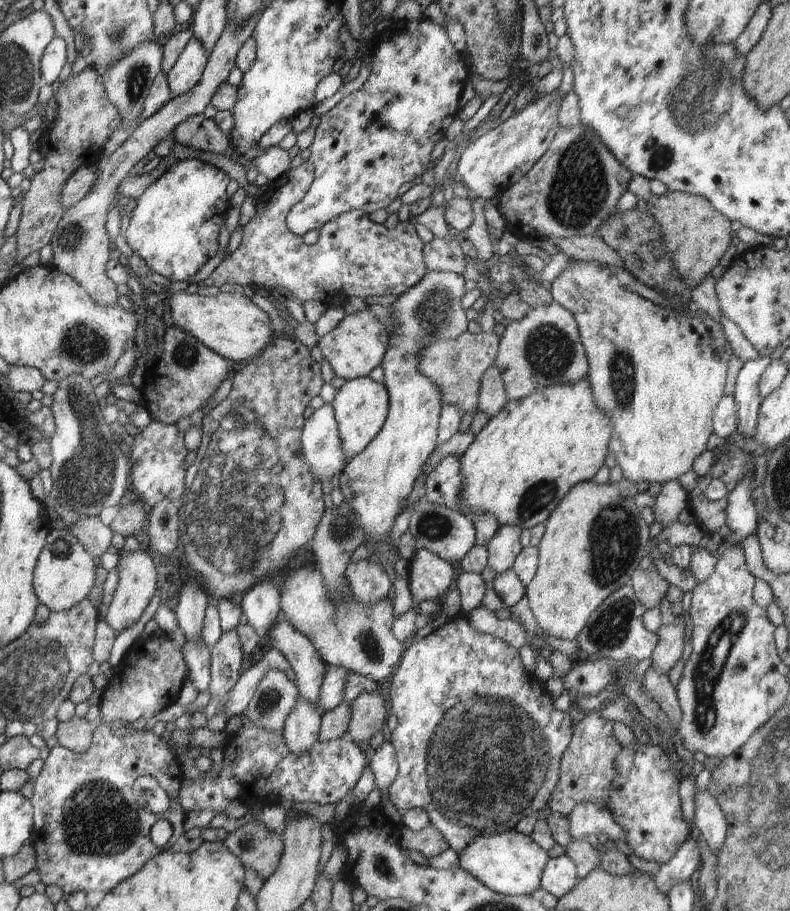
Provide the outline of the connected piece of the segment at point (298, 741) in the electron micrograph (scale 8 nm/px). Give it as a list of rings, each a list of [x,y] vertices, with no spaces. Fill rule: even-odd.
[[[299,696],[292,712],[286,717],[282,734],[290,752],[297,754],[294,758],[298,758],[299,754],[307,753],[312,748],[312,745],[319,740],[317,734],[320,732],[320,729],[321,715],[312,703],[305,701]]]

